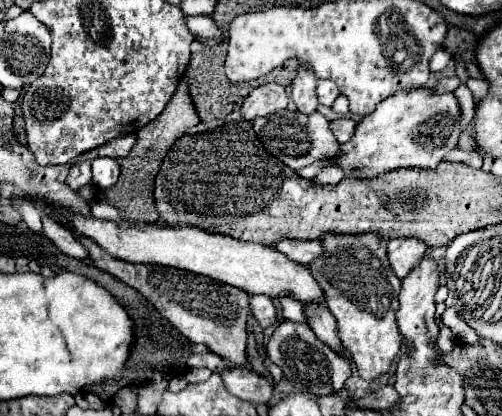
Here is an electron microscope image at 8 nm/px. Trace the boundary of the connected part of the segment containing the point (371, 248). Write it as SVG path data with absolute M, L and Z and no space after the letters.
M330 234L328 238L322 238L322 244L324 244L326 254L324 254L324 258L318 258L316 262L312 262L310 270L312 270L312 276L320 282L320 286L326 294L326 306L330 310L326 306L304 306L304 310L308 314L308 324L314 330L314 334L340 356L344 356L344 348L350 350L352 360L364 380L376 380L390 370L392 362L396 360L396 356L400 352L400 344L402 344L398 326L396 326L400 280L396 278L396 274L392 274L392 270L388 266L386 244L380 242L376 238L376 234L360 234L360 236L332 236Z

